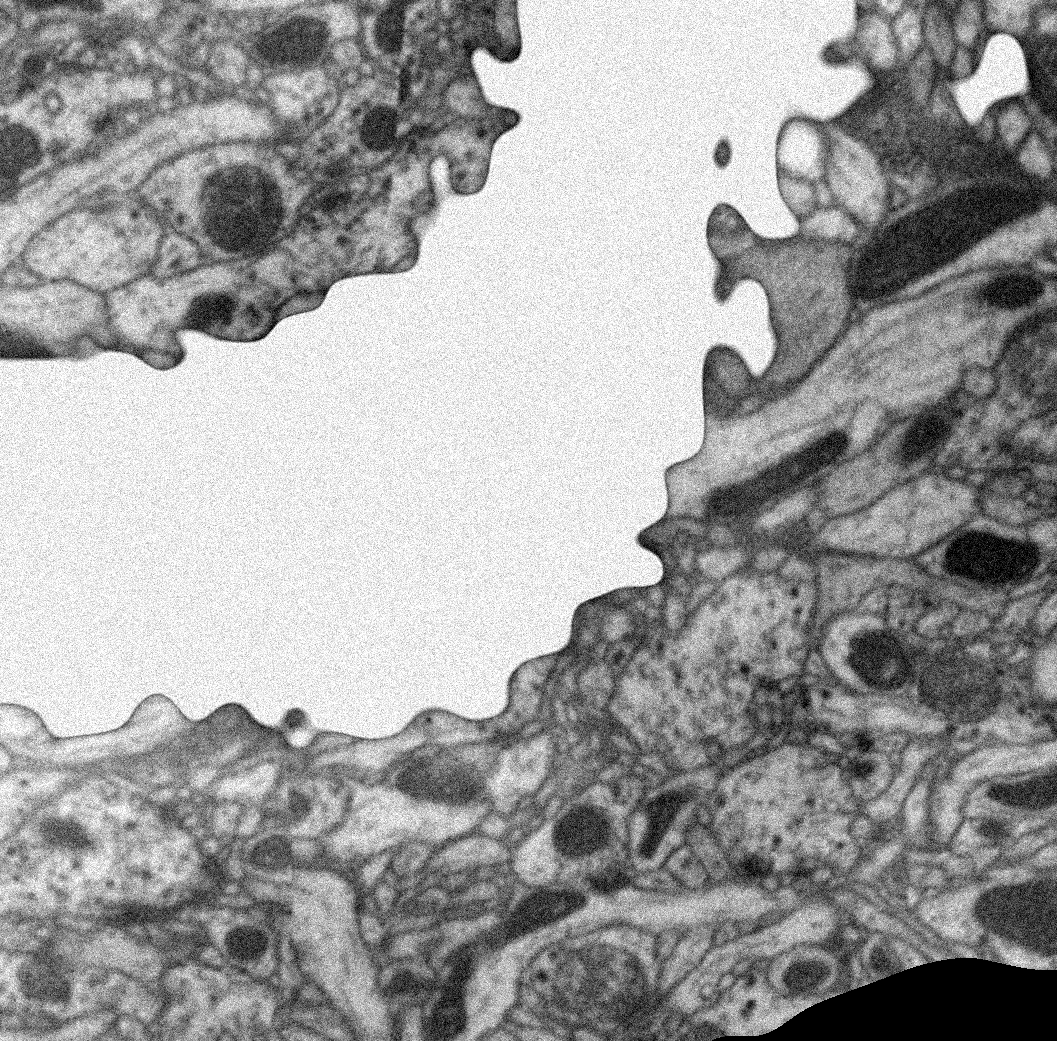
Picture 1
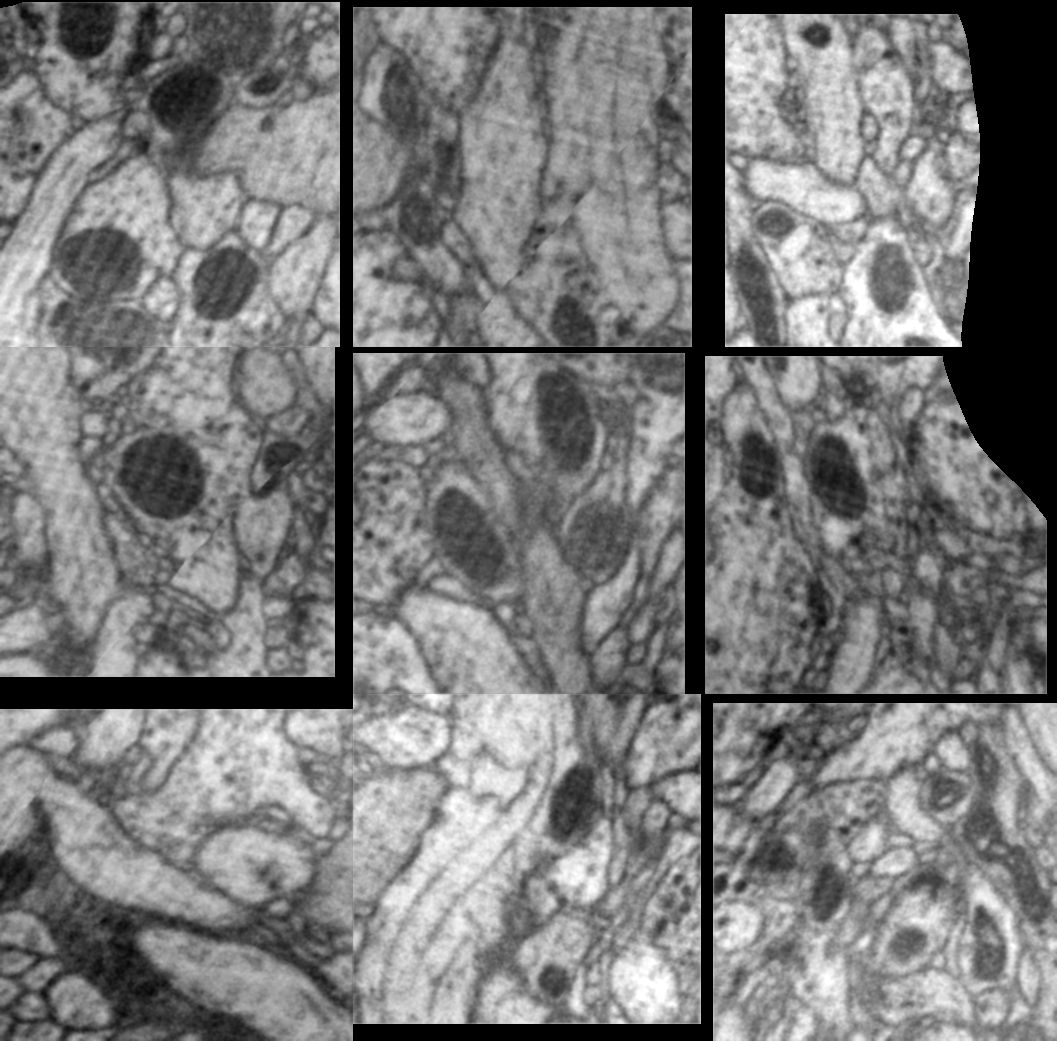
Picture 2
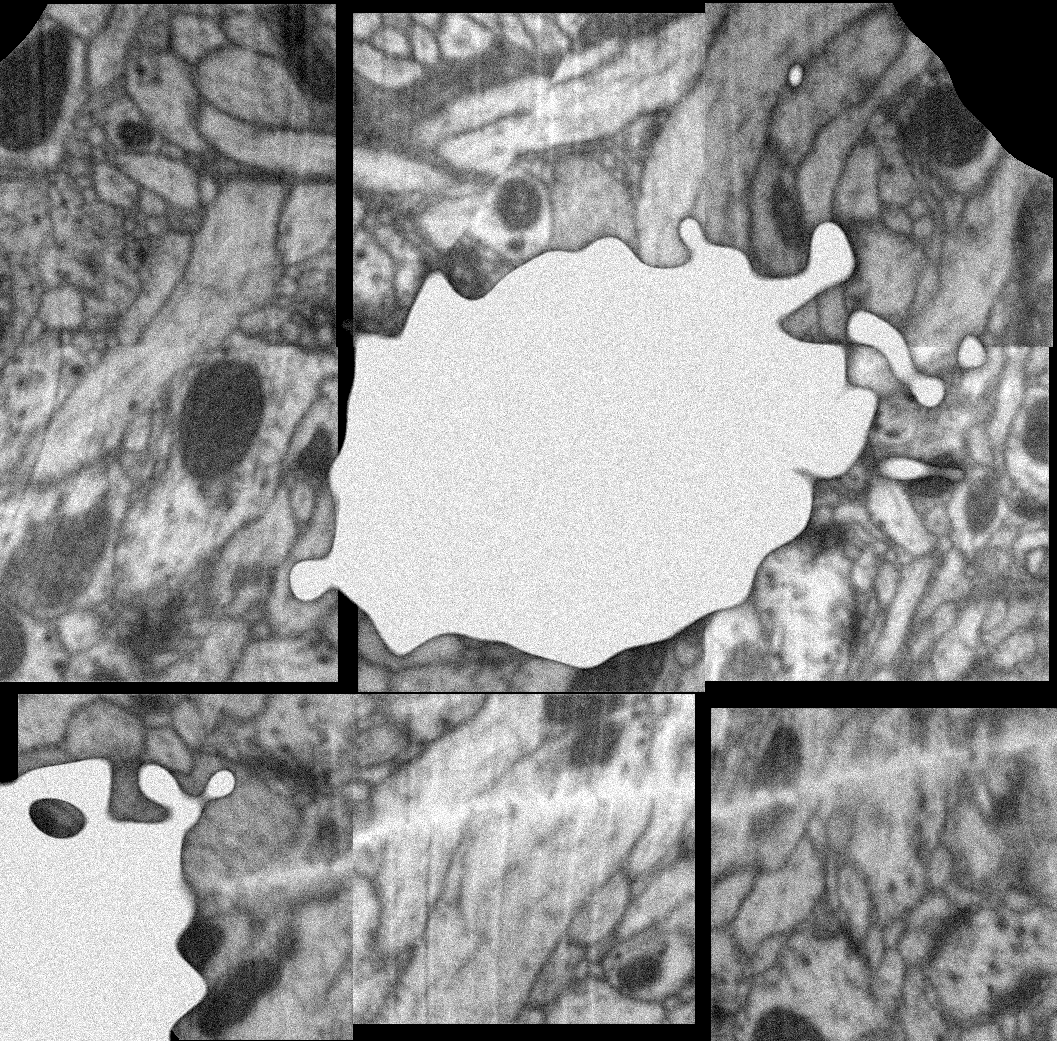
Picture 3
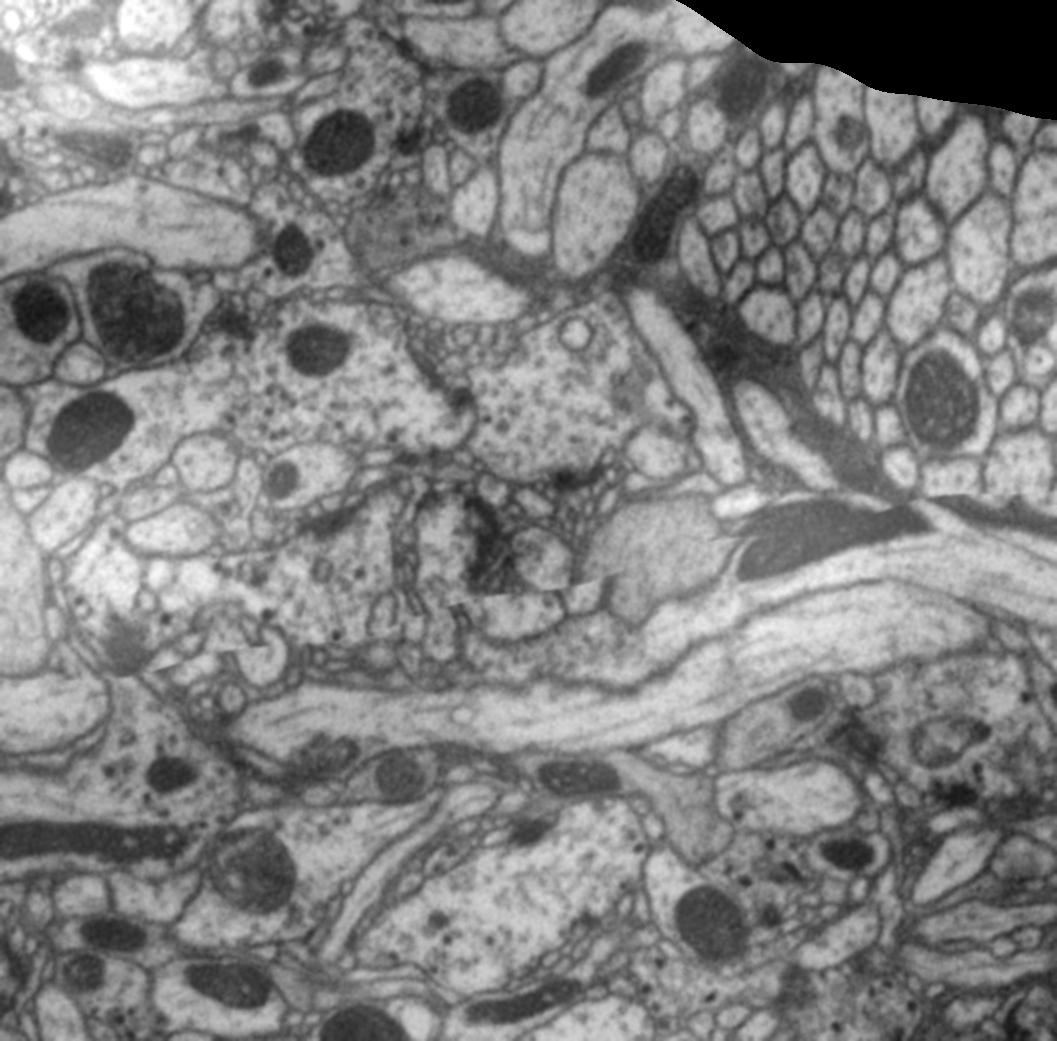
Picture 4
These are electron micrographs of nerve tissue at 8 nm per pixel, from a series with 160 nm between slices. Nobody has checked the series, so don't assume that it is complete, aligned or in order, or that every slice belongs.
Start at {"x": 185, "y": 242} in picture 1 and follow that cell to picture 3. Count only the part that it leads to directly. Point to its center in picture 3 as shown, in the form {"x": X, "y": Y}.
{"x": 81, "y": 628}

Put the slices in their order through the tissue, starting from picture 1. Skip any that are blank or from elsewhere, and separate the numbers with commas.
1, 4, 2, 3

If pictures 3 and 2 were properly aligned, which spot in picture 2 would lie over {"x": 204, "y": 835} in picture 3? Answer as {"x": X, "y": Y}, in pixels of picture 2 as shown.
{"x": 313, "y": 111}

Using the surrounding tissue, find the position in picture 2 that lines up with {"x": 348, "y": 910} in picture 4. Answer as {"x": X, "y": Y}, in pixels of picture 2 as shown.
{"x": 721, "y": 457}

